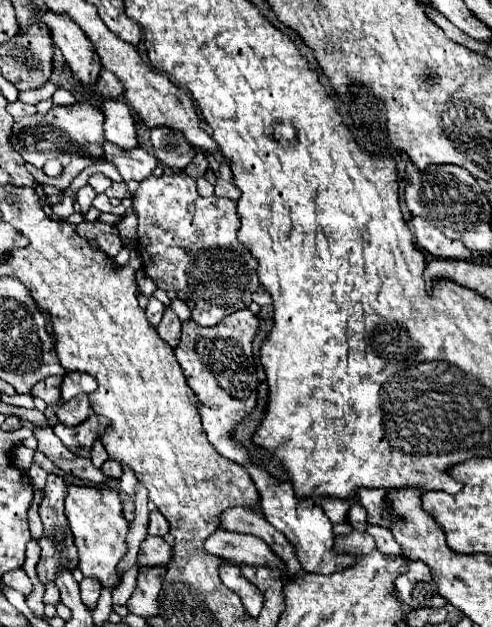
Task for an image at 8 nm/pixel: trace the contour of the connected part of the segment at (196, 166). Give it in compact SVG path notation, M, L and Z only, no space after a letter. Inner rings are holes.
M197 154L193 160L191 160L191 164L185 168L185 174L187 176L191 176L191 178L199 178L199 176L203 176L205 174L205 170L209 168L209 162L207 162L207 158L203 156L203 154Z

